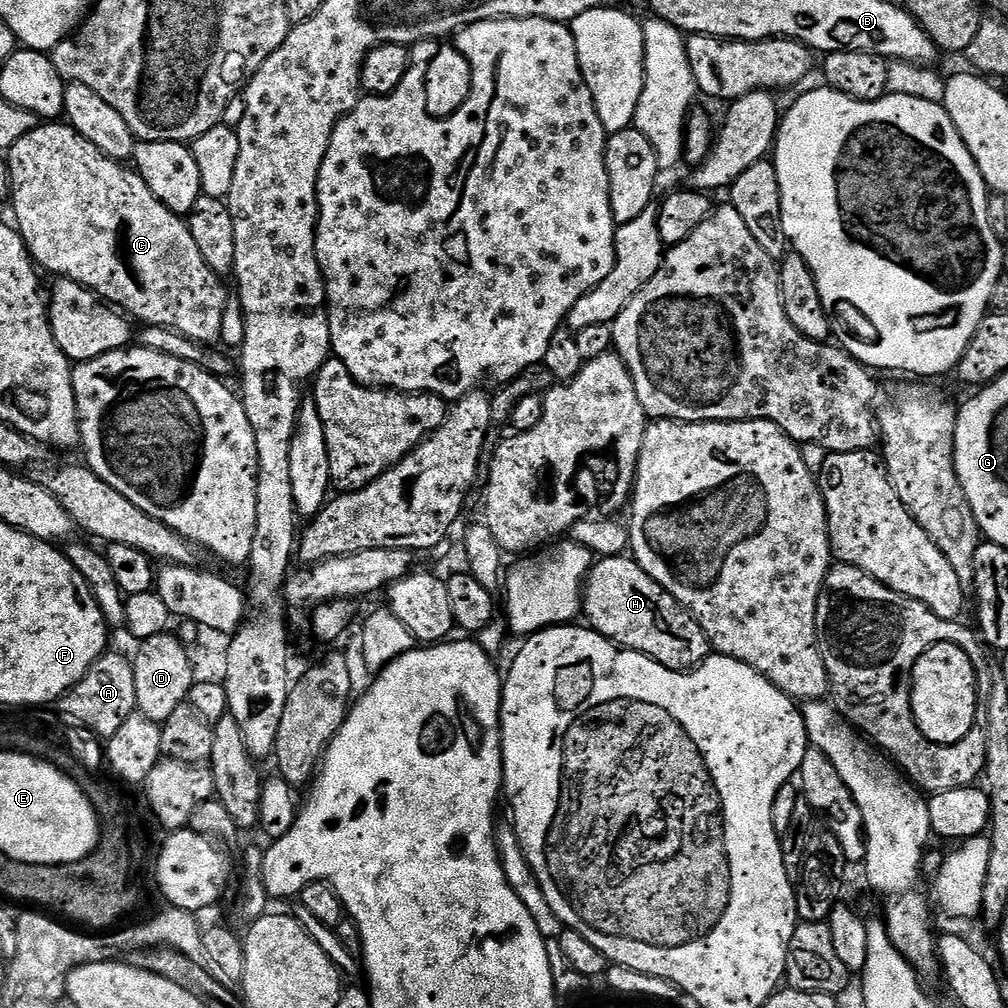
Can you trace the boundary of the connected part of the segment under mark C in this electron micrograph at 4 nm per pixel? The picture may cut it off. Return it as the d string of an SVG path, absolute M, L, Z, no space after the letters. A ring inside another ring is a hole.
M40 122L30 134L18 138L14 146L7 149L8 174L10 177L10 205L16 211L15 227L20 236L24 239L24 245L28 247L28 252L33 261L45 273L53 272L53 277L73 280L95 292L101 300L123 310L133 321L141 325L157 324L163 328L170 328L172 331L190 338L194 342L205 346L215 345L216 339L220 336L220 331L224 328L224 307L228 304L228 296L224 293L221 277L217 276L210 266L206 266L206 258L202 258L202 250L198 250L198 242L194 242L194 234L190 234L187 223L181 217L176 216L162 202L154 198L150 186L141 178L139 172L131 167L125 166L119 160L112 160L94 142L90 142L78 130L74 130L67 122Z

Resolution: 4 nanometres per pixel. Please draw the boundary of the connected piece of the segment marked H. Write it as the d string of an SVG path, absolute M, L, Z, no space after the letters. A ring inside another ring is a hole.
M631 555L605 556L597 559L584 581L584 595L582 597L582 612L592 631L606 637L613 644L629 651L649 656L654 662L666 666L675 672L686 672L697 668L710 655L708 636L698 626L698 622L684 609L676 599L669 594Z

